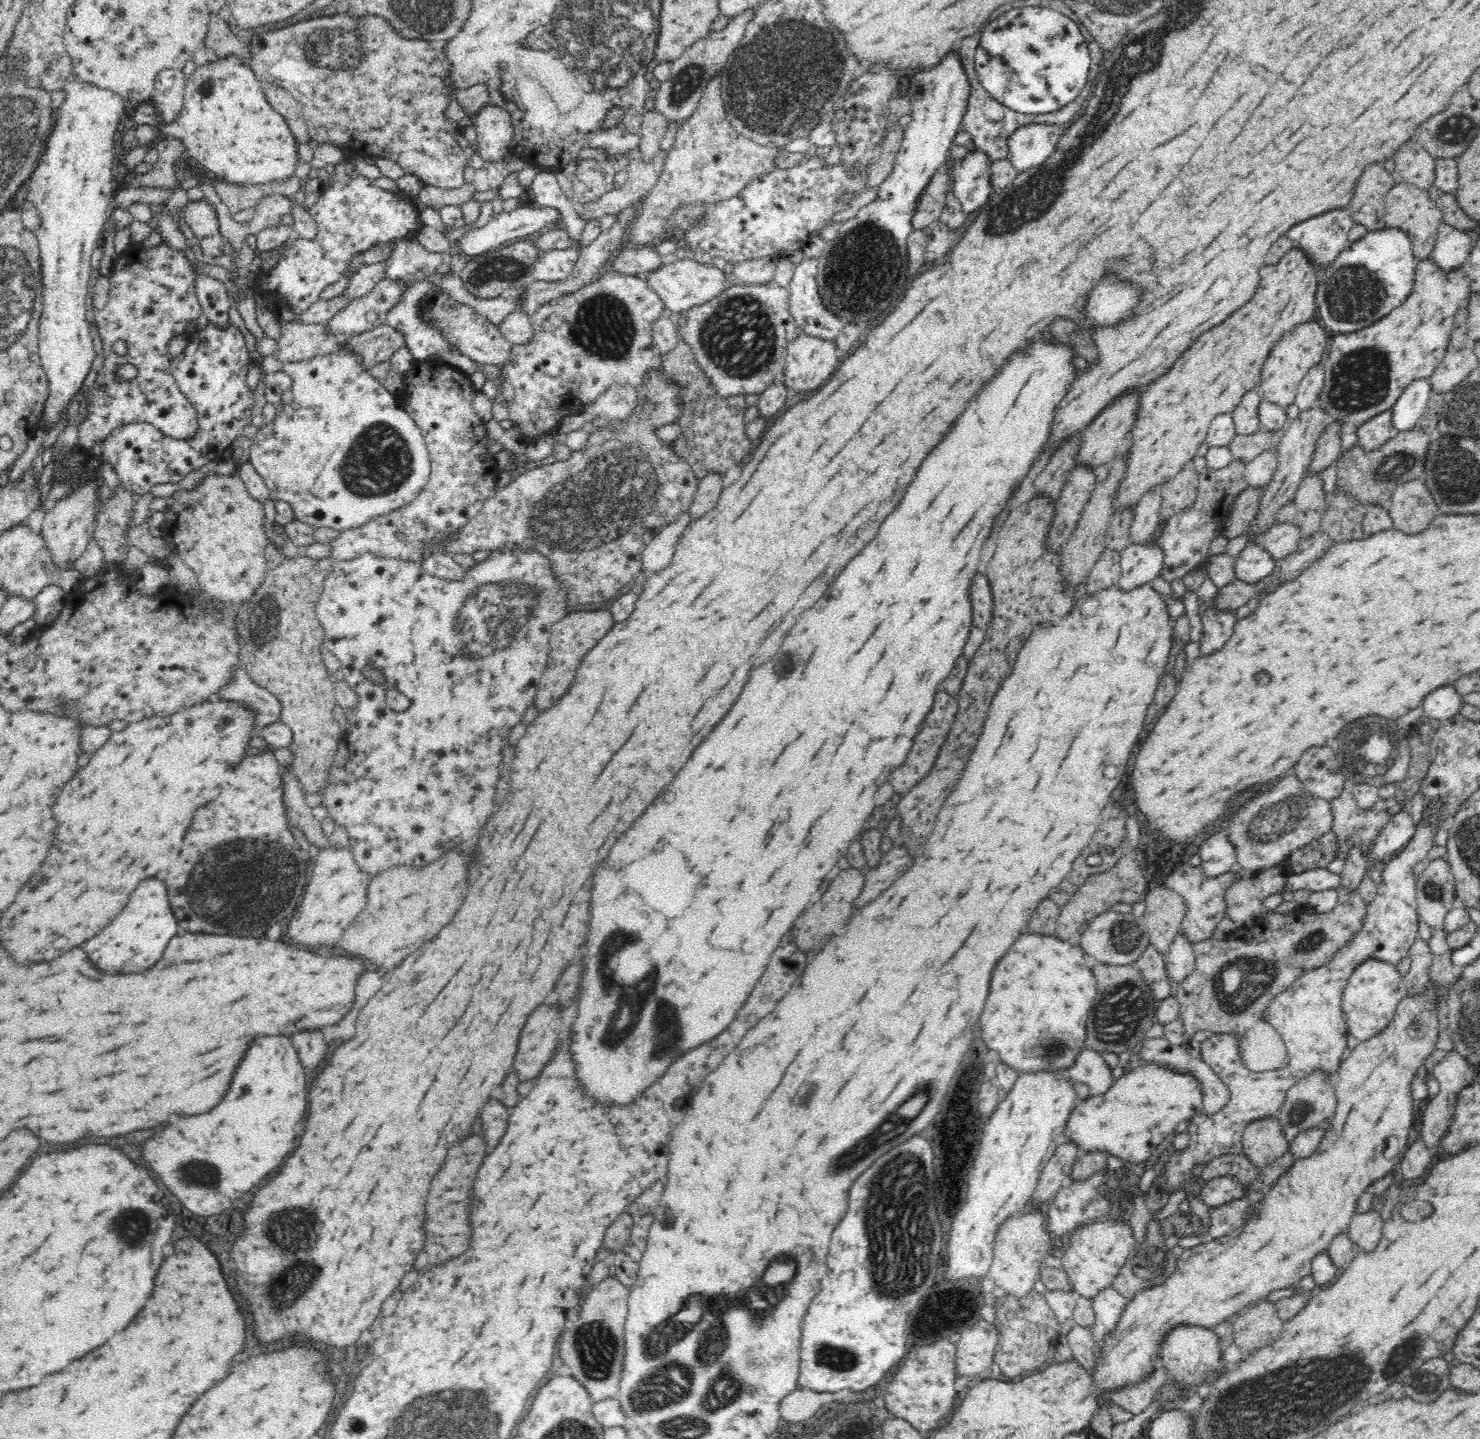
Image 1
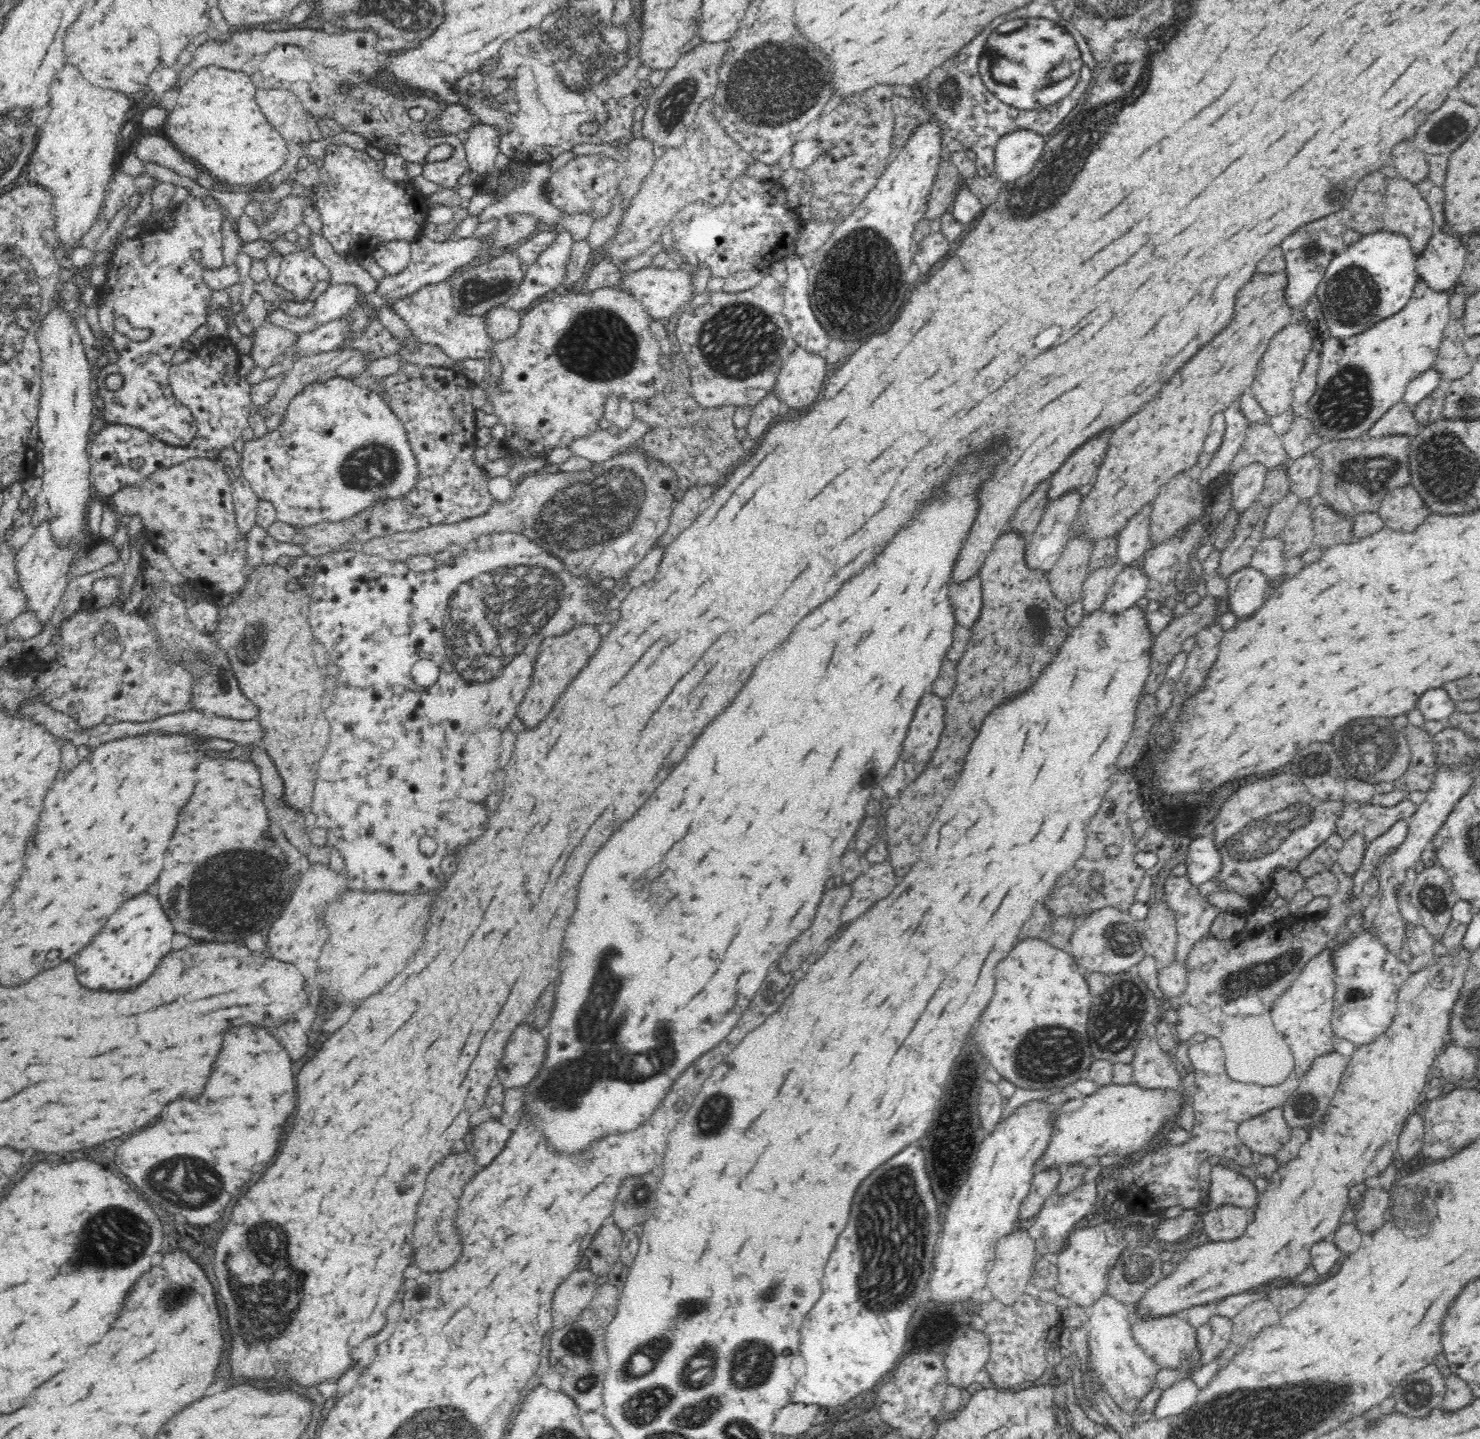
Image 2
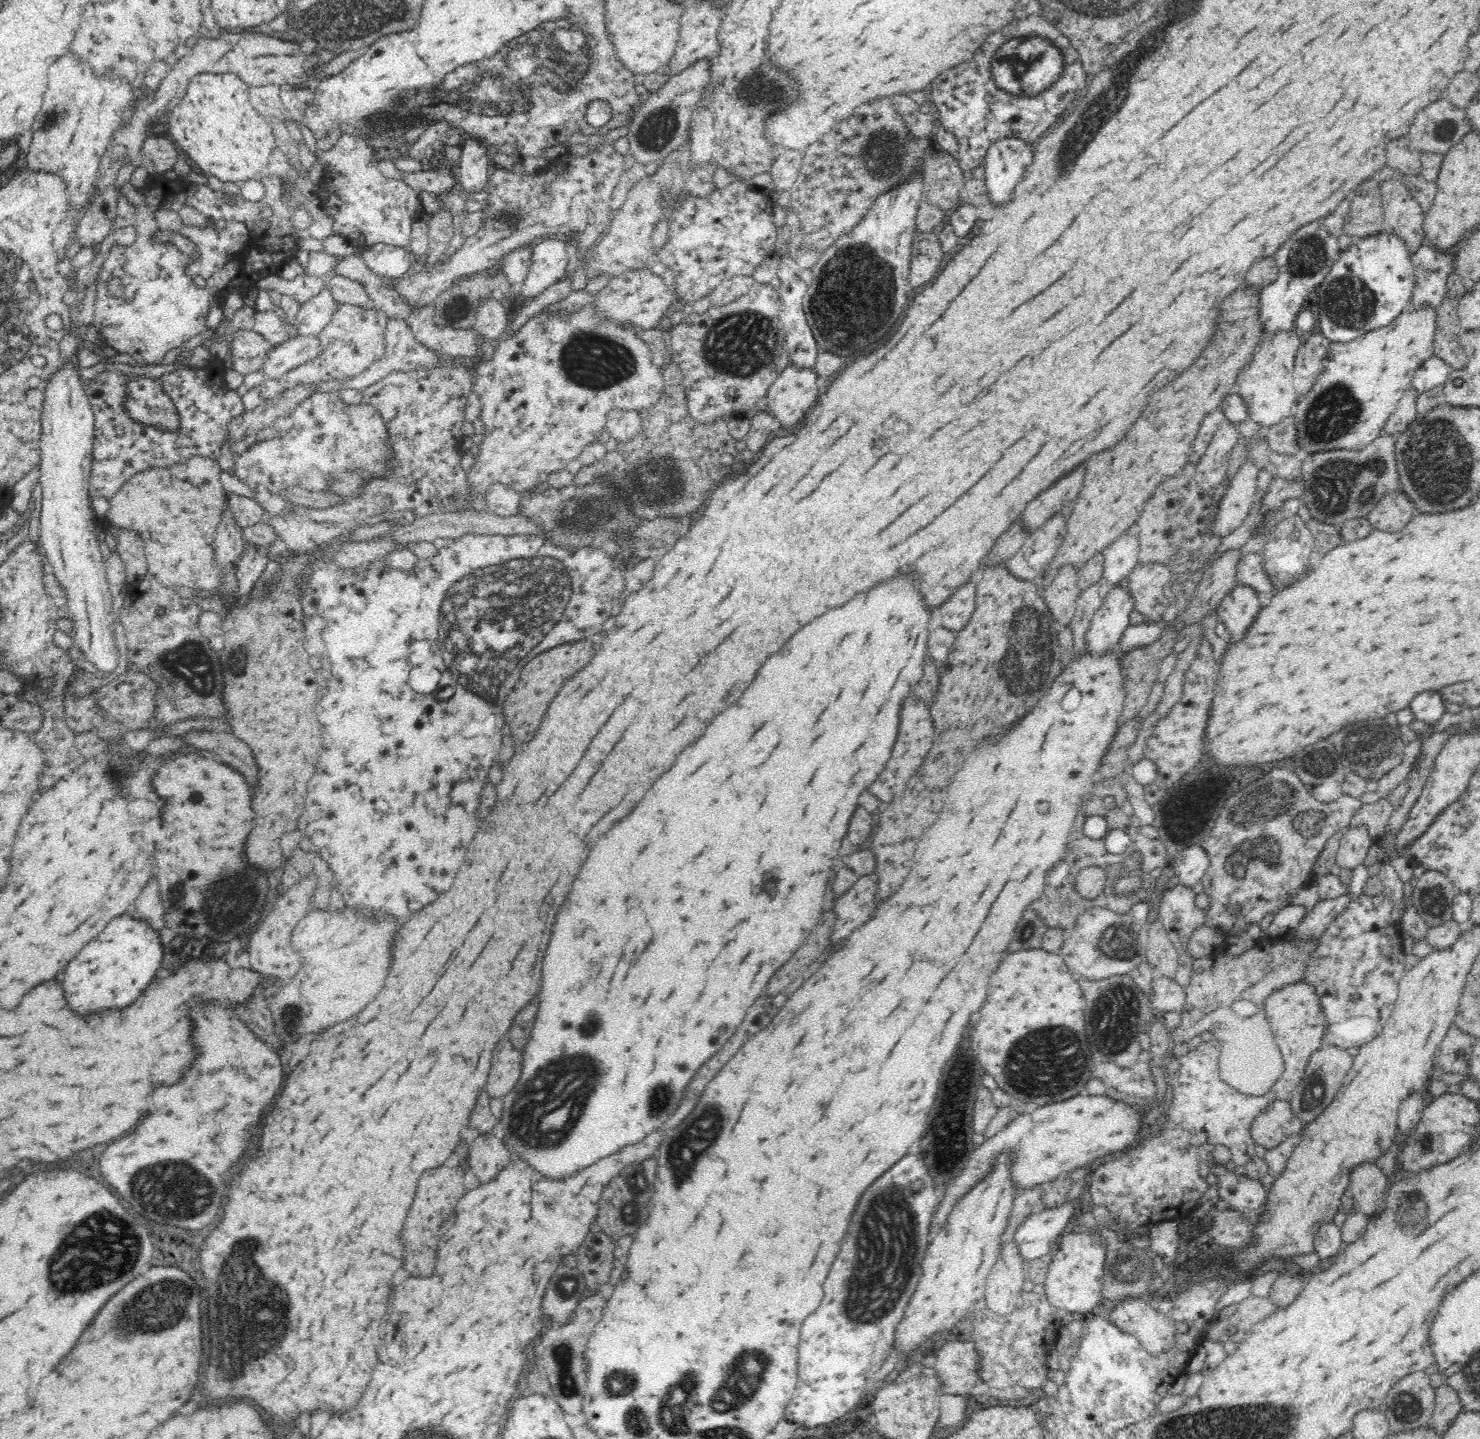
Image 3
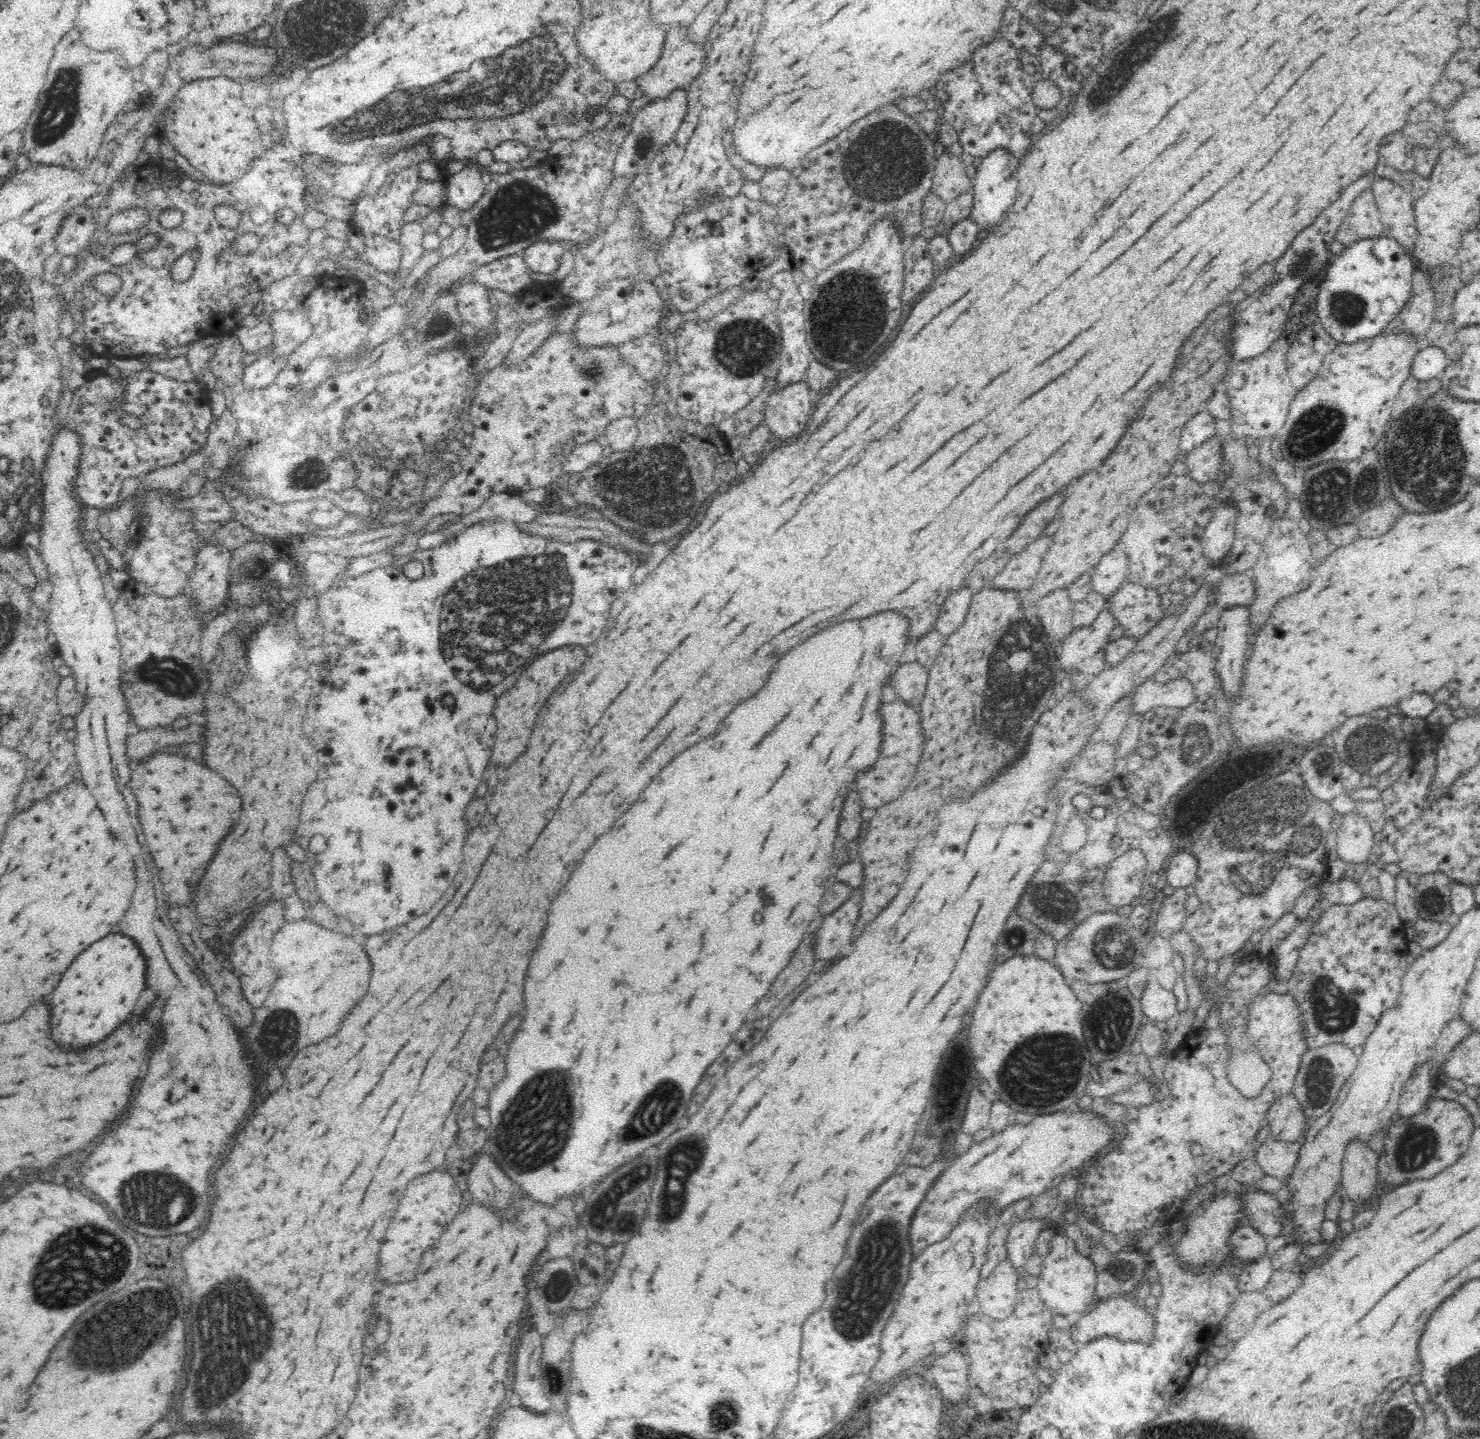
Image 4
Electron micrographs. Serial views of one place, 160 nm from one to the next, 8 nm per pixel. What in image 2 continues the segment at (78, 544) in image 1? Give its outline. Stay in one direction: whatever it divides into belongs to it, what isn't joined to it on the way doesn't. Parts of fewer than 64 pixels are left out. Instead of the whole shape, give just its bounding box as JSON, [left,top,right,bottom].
[14,520,77,628]

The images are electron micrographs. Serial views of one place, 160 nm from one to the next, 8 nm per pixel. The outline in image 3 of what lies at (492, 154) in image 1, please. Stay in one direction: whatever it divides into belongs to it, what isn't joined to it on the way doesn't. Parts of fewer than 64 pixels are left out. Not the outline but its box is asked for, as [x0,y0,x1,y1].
[456,139,493,192]

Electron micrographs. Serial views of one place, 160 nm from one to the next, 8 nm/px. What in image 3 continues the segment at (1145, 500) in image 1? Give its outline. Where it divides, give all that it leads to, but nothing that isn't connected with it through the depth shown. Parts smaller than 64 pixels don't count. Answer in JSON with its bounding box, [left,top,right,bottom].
[1102,530,1138,586]

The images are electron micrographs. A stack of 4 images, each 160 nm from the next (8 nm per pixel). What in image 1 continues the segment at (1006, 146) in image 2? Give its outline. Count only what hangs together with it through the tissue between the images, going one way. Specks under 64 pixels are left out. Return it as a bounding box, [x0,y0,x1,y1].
[1006,124,1064,171]

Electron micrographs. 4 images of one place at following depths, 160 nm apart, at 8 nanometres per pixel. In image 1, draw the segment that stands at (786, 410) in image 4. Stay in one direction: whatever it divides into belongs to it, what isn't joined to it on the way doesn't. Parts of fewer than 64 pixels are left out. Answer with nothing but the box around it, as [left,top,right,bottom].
[784,333,838,392]

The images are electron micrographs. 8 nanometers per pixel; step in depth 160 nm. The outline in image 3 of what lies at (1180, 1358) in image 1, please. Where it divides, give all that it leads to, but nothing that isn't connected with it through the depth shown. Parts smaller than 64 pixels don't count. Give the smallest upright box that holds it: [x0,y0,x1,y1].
[1102,1298,1176,1355]

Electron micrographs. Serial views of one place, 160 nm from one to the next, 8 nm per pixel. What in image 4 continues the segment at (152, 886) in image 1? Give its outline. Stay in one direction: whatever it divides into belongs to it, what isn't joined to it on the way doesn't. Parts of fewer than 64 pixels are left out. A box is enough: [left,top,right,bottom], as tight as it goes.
[48,934,146,1050]

